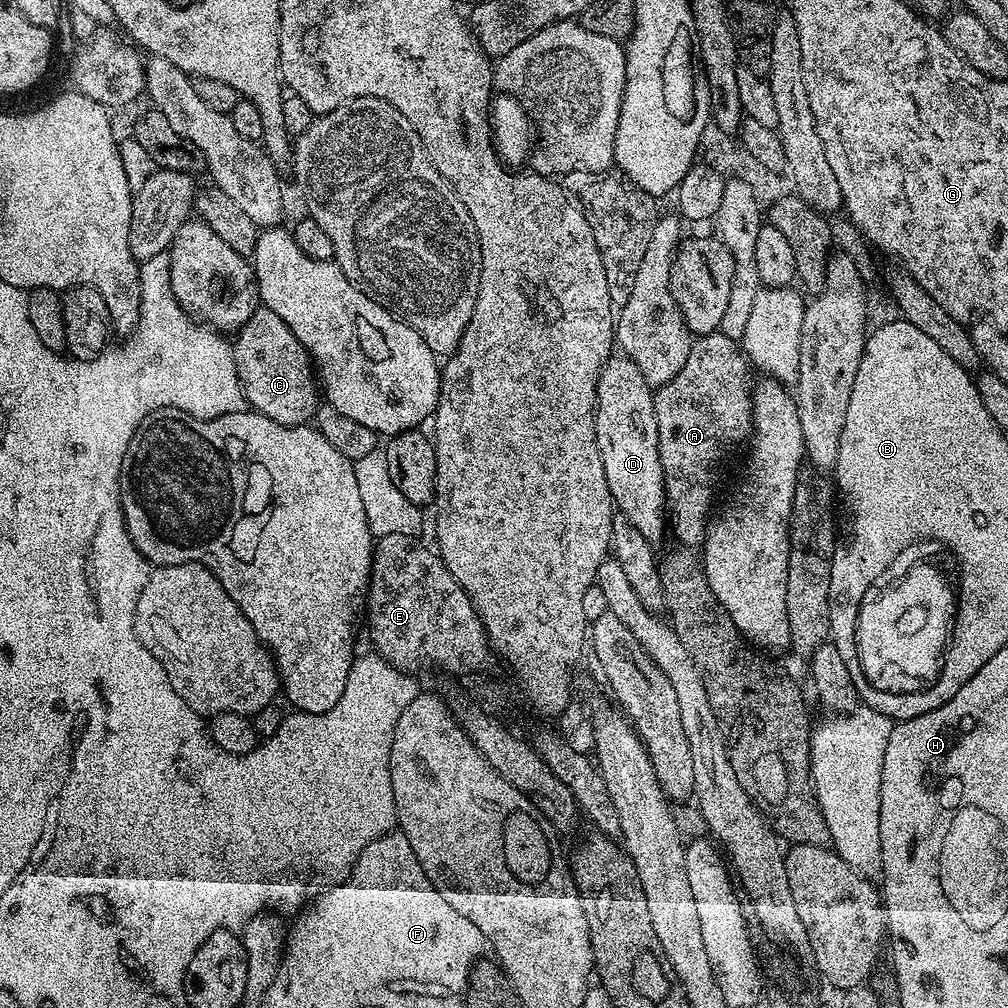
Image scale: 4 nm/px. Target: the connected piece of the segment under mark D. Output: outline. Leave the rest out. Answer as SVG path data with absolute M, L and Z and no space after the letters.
M612 354L602 366L600 377L596 383L596 441L602 454L602 466L606 470L606 486L610 486L613 505L619 515L630 518L642 538L659 542L666 536L666 490L662 462L658 458L658 418L654 414L652 385L642 378L642 370L634 366L634 362L623 354Z

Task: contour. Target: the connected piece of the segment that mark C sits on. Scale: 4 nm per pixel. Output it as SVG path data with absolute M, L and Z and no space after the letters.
M263 306L254 310L252 317L235 333L232 357L249 409L285 424L287 428L307 425L315 417L318 376L314 365L302 342L294 338L294 330L290 330L274 310Z

